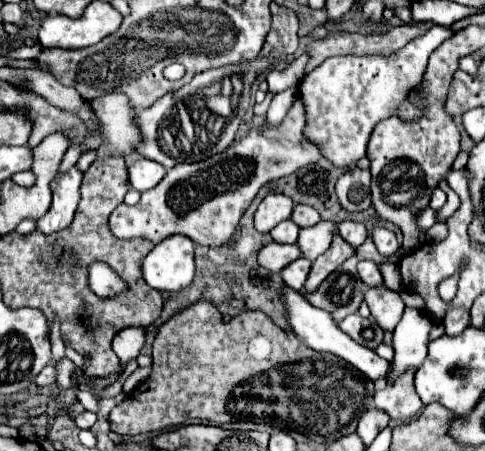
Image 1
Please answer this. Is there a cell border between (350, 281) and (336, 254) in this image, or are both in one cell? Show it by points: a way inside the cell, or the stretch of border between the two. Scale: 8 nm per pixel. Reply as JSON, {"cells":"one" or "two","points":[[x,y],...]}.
{"cells":"two","points":[[303,292],[312,293],[317,289],[334,270],[337,270],[348,258],[355,256],[356,249]]}

